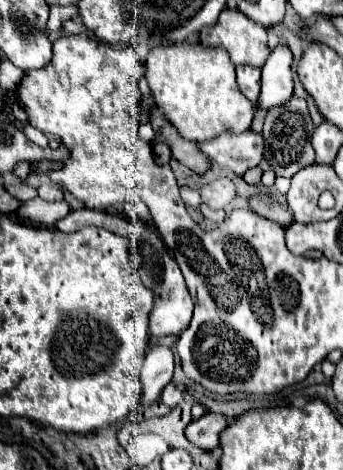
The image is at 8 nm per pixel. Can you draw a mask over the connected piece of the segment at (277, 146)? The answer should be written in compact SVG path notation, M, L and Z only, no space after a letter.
M292 97L290 103L284 103L282 107L274 107L274 111L270 111L266 115L266 123L264 123L264 131L262 131L264 159L268 161L270 169L278 177L290 179L294 173L298 173L300 169L314 163L314 149L310 145L312 133L314 133L314 123L312 123L312 117L308 113L308 105L304 99Z

